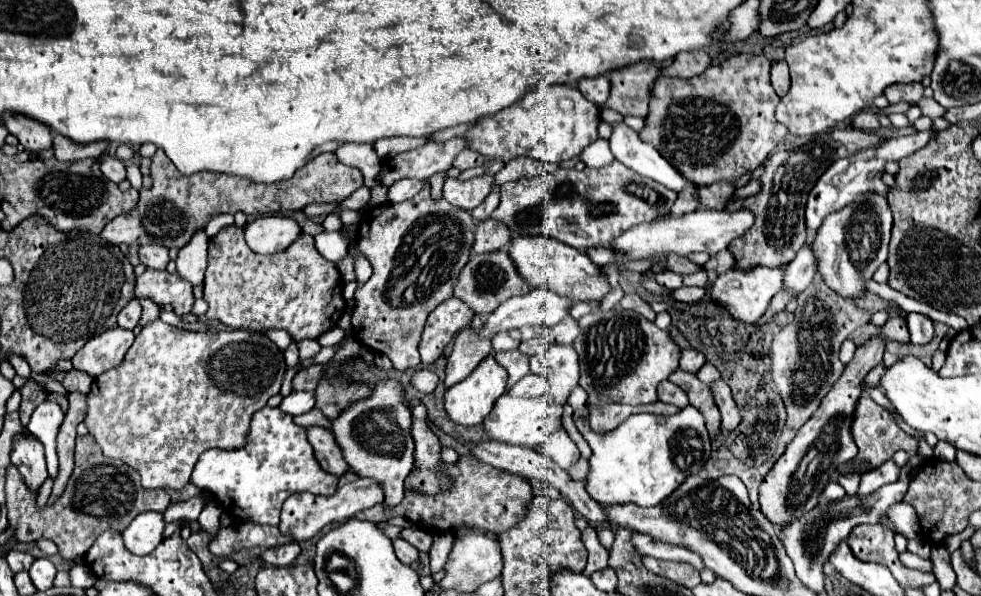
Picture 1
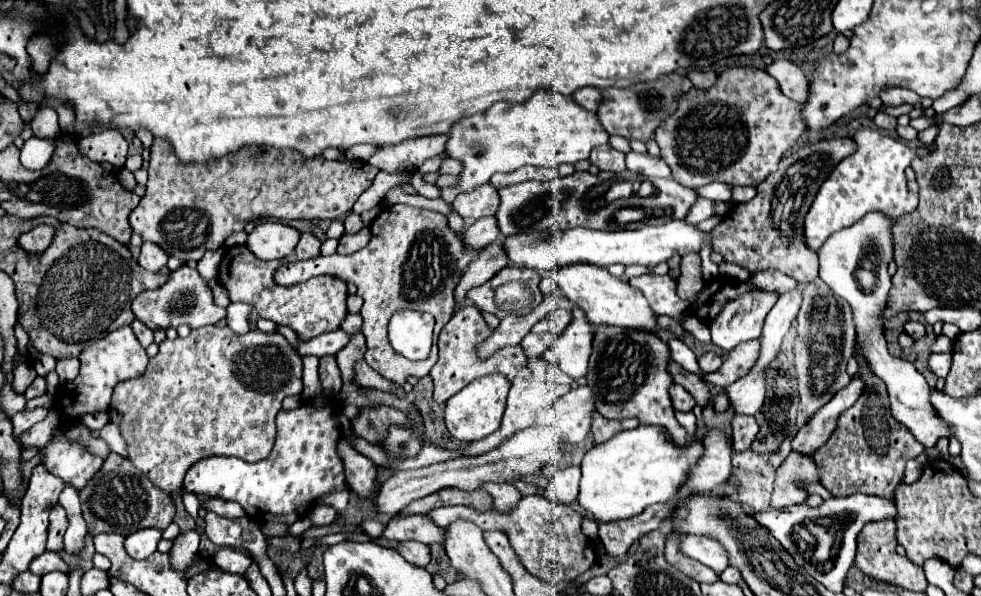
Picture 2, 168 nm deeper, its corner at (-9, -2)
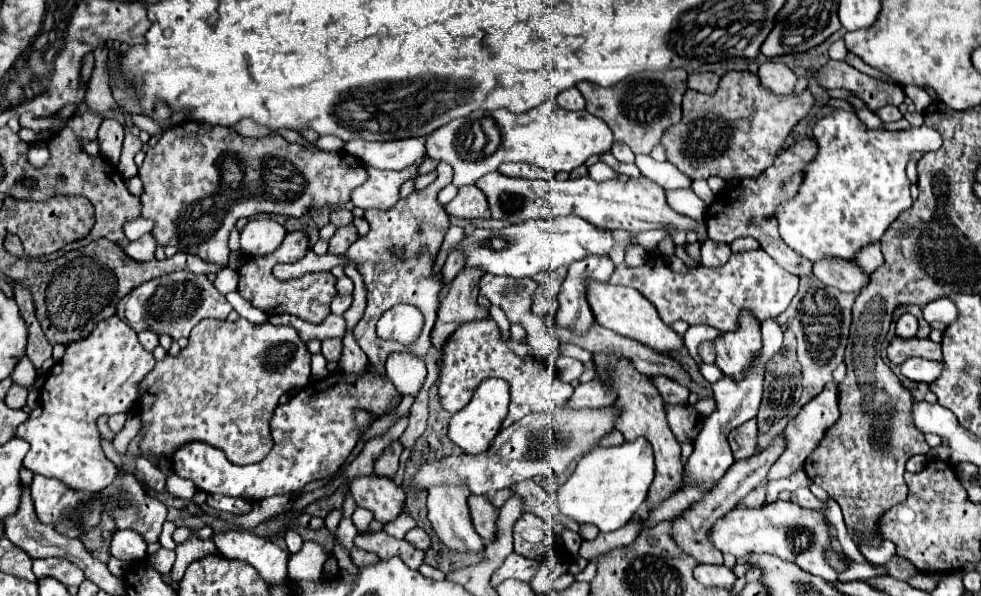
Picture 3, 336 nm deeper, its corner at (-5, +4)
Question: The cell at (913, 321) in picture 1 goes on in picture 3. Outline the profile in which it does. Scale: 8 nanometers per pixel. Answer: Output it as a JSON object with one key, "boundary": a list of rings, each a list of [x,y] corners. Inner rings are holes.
{"boundary":[[[909,313],[901,315],[897,321],[897,335],[903,339],[909,339],[909,337],[915,337],[915,333],[917,333],[917,317]]]}

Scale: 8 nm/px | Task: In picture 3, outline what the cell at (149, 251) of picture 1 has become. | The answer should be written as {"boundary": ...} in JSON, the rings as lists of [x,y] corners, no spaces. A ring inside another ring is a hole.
{"boundary":[[[143,235],[137,241],[129,243],[127,247],[123,247],[123,253],[129,255],[135,261],[147,261],[155,257],[155,237],[153,235]]]}

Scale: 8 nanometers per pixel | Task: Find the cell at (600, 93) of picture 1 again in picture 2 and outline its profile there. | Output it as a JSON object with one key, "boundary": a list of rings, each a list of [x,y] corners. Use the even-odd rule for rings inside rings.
{"boundary":[[[583,87],[583,89],[577,89],[577,91],[573,93],[573,99],[575,99],[581,107],[585,107],[585,109],[589,109],[589,111],[597,111],[599,101],[603,101],[603,95],[601,95],[601,91],[595,89],[595,87]]]}

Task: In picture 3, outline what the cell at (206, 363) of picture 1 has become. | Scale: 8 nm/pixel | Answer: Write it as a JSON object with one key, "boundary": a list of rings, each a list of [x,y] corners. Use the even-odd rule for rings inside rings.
{"boundary":[[[203,319],[201,323],[197,323],[191,331],[191,337],[189,337],[189,345],[185,349],[181,349],[179,357],[165,357],[163,361],[159,361],[155,365],[155,369],[151,371],[151,375],[147,375],[143,381],[141,381],[141,387],[139,387],[139,397],[137,397],[137,403],[135,403],[135,409],[137,413],[143,417],[143,431],[145,431],[145,437],[141,441],[141,455],[145,453],[155,453],[157,459],[163,459],[163,457],[171,457],[171,453],[189,443],[189,441],[203,441],[203,443],[209,443],[217,449],[221,449],[227,459],[235,465],[251,465],[251,463],[259,463],[271,449],[273,449],[273,439],[271,439],[271,433],[269,433],[269,419],[279,403],[279,397],[283,393],[287,393],[289,389],[297,387],[305,387],[307,381],[309,381],[309,375],[311,375],[311,353],[307,349],[307,343],[301,341],[301,337],[297,335],[297,331],[293,327],[285,327],[285,325],[271,325],[271,323],[261,323],[261,325],[255,325],[255,323],[249,323],[247,319],[237,319],[235,323],[231,321],[217,321],[217,319]]]}

